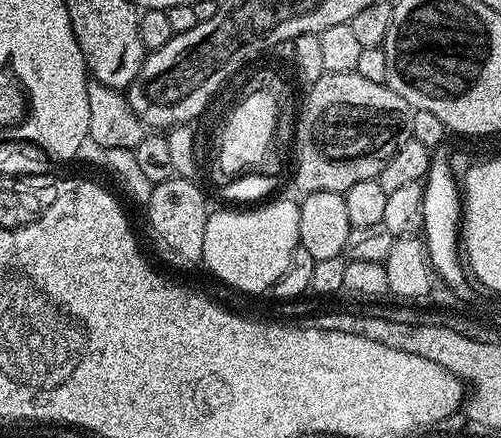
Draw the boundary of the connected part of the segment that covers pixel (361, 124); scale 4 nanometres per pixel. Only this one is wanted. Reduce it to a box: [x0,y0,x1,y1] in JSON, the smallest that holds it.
[295,72,413,193]

